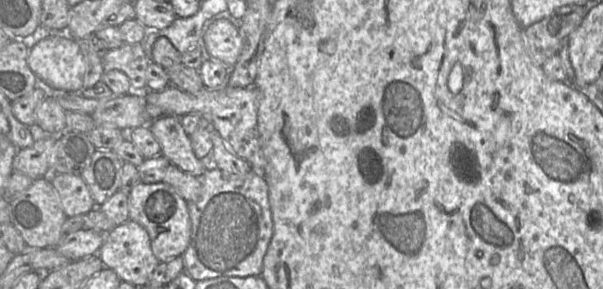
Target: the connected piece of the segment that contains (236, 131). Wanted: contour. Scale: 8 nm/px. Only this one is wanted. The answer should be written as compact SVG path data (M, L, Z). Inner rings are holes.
M169 85L161 91L145 93L146 109L150 122L161 116L182 117L185 114L196 114L207 118L225 144L240 158L247 161L253 171L259 175L266 174L266 159L262 149L257 127L258 92L254 87L229 87L203 89L197 94L190 94Z

